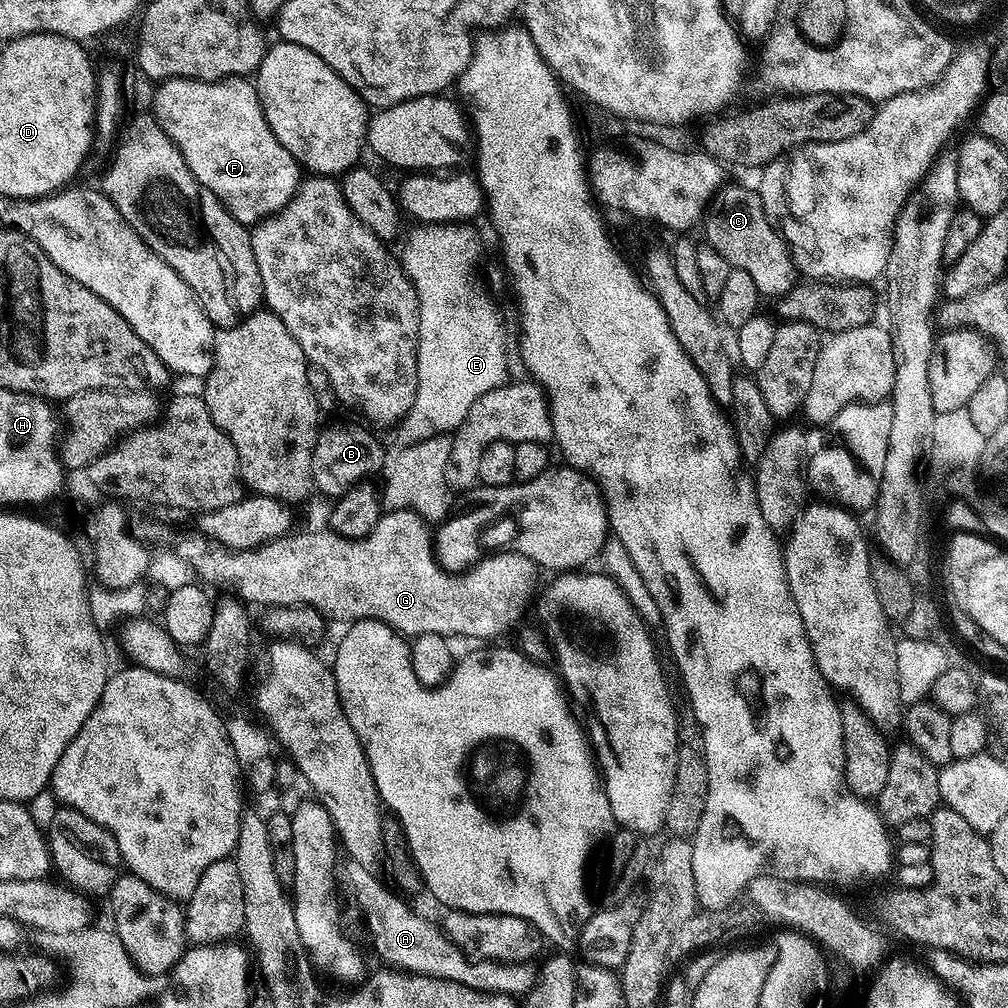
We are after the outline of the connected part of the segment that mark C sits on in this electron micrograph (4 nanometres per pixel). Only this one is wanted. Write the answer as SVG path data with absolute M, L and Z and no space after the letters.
M730 184L721 187L703 217L702 229L708 239L705 240L707 247L722 254L729 268L746 270L754 286L758 286L761 297L782 297L798 283L792 252L784 237L776 231L775 224L764 213L759 191L755 187L743 188L740 184Z

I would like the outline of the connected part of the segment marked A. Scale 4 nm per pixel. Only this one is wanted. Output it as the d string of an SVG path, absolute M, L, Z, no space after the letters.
M348 860L345 865L342 872L348 875L348 884L368 918L368 928L376 942L376 952L388 963L385 965L418 976L434 976L458 982L479 992L500 992L513 998L523 997L536 985L538 968L535 963L508 964L502 960L477 960L467 956L437 921L435 924L434 921L419 916L404 901L407 899L403 895L397 894L387 883L384 885L375 876L372 868L358 866L358 862L353 860Z

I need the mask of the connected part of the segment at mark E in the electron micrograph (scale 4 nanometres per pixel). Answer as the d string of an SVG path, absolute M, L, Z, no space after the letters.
M468 222L421 223L419 226L416 226L418 228L409 234L408 241L406 241L407 236L403 241L403 244L405 243L404 256L402 255L404 271L407 272L412 280L412 285L416 288L418 302L420 303L420 333L418 334L418 346L416 347L416 357L418 358L418 390L416 391L412 408L394 428L398 442L397 445L400 448L406 448L418 442L426 442L427 439L433 439L435 435L455 432L456 427L466 418L470 406L474 406L474 402L478 402L478 398L482 398L482 394L486 394L498 386L509 383L510 380L510 376L508 376L508 340L504 337L504 320L500 317L499 306L492 301L491 294L484 289L484 284L480 281L480 272L476 269L480 264L480 236L471 228L472 226Z

